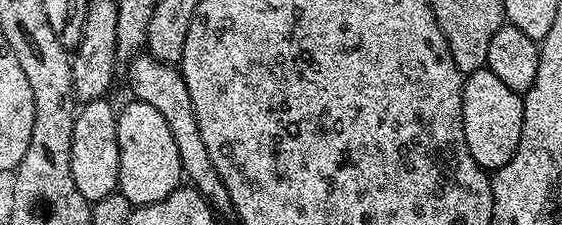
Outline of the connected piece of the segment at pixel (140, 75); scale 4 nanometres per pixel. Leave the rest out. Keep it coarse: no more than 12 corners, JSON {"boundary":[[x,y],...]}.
{"boundary":[[148,53],[128,64],[138,103],[167,121],[184,178],[214,208],[229,194],[203,145],[180,70]]}

